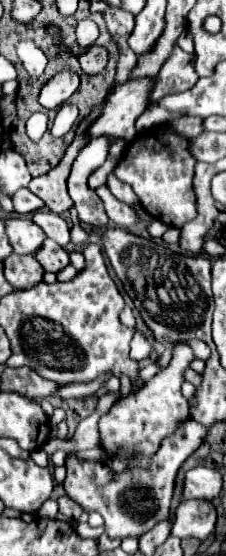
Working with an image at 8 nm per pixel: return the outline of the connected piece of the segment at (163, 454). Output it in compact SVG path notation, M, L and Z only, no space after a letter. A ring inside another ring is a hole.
M188 420L184 422L184 426L180 426L180 430L172 436L172 438L166 438L160 446L160 450L156 452L156 456L152 458L152 468L150 470L124 470L120 474L112 474L108 468L104 468L102 464L92 464L92 462L80 462L76 460L74 454L68 454L66 456L66 480L64 480L64 490L66 494L78 502L86 512L88 510L96 510L102 514L104 518L104 528L106 528L106 534L110 538L126 538L126 536L136 536L140 538L144 532L148 532L152 526L156 526L158 522L166 520L170 516L170 500L172 500L172 490L174 490L174 478L176 478L176 472L178 468L184 464L184 460L202 444L204 436L206 436L208 428L206 426L200 426L198 422L194 420Z

